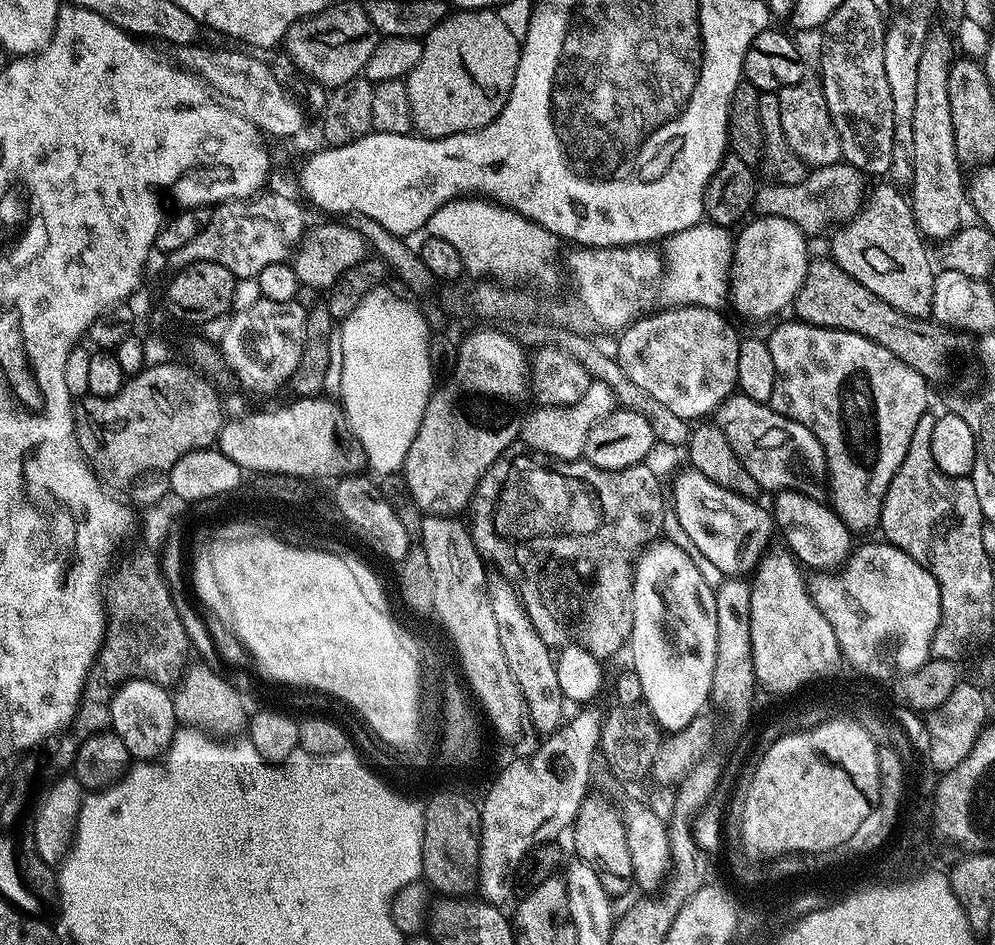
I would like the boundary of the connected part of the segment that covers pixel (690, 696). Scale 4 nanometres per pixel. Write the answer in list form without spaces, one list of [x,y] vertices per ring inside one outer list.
[[[664,538],[659,542],[645,549],[643,556],[640,557],[636,566],[636,578],[632,587],[632,605],[634,606],[634,622],[632,623],[632,639],[630,649],[632,648],[632,662],[630,668],[637,672],[639,681],[642,682],[643,703],[647,704],[650,714],[659,724],[665,733],[680,732],[694,718],[705,711],[704,708],[710,704],[712,694],[712,683],[714,682],[714,666],[718,662],[718,610],[716,609],[716,594],[714,589],[708,584],[708,577],[705,569],[700,569],[692,561],[693,553],[687,547],[672,543],[671,540]]]

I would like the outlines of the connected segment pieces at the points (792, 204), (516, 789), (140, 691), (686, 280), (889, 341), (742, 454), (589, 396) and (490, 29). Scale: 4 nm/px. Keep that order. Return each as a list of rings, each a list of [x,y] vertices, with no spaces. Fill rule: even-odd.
[[[843,162],[812,168],[802,183],[778,184],[768,182],[756,191],[755,209],[765,216],[792,221],[807,236],[813,236],[826,226],[851,220],[864,200],[866,177],[854,166]]]
[[[584,706],[576,713],[569,715],[567,719],[563,721],[561,726],[556,729],[551,735],[544,740],[546,746],[542,750],[538,750],[536,760],[529,761],[529,764],[515,764],[515,767],[509,768],[508,772],[501,775],[500,783],[495,788],[495,792],[492,792],[491,800],[483,800],[479,805],[480,809],[480,883],[478,885],[478,892],[481,897],[487,903],[492,904],[495,908],[504,908],[505,906],[511,905],[512,900],[512,884],[514,888],[514,877],[516,874],[516,868],[522,862],[522,858],[532,848],[537,848],[540,844],[551,844],[557,838],[569,831],[572,827],[572,823],[576,821],[576,815],[578,810],[582,806],[582,802],[590,795],[590,788],[588,788],[588,779],[592,776],[592,755],[595,757],[600,750],[600,728],[603,726],[605,713],[603,711],[592,708],[596,706]]]
[[[128,680],[112,694],[108,707],[108,719],[111,731],[122,738],[129,757],[136,762],[150,762],[165,751],[172,743],[172,736],[178,727],[174,714],[174,702],[171,691],[163,684],[149,680]]]
[[[701,222],[669,236],[666,241],[666,279],[662,284],[663,299],[676,306],[693,304],[703,308],[723,309],[729,299],[729,268],[732,262],[734,236],[727,228]]]
[[[831,258],[825,260],[813,259],[809,263],[801,289],[794,301],[795,315],[803,323],[817,324],[823,328],[846,330],[850,334],[862,334],[862,338],[870,338],[870,342],[878,342],[878,346],[886,346],[890,354],[902,358],[906,366],[918,370],[929,385],[940,386],[940,378],[944,374],[944,362],[936,362],[940,358],[940,350],[952,348],[956,340],[950,336],[957,329],[946,324],[937,324],[931,318],[907,316],[894,306],[882,302],[878,294],[870,294],[862,282],[854,282],[846,270],[842,270]]]
[[[739,394],[721,402],[714,413],[714,422],[765,493],[797,492],[806,494],[806,498],[825,499],[830,484],[826,454],[822,442],[806,426],[778,414],[771,403],[754,402],[754,398]]]
[[[593,380],[590,386],[586,386],[586,394],[582,394],[582,398],[578,398],[578,402],[573,404],[549,404],[537,407],[537,412],[535,409],[524,424],[522,433],[523,443],[528,443],[532,452],[541,452],[555,460],[581,459],[586,450],[586,438],[590,438],[590,430],[594,430],[594,426],[598,426],[598,422],[602,422],[602,418],[606,418],[611,412],[615,412],[617,407],[618,401],[614,390],[606,382]]]
[[[453,11],[423,42],[422,59],[406,77],[415,131],[433,138],[462,136],[492,124],[510,98],[521,45],[502,23],[499,11]]]

